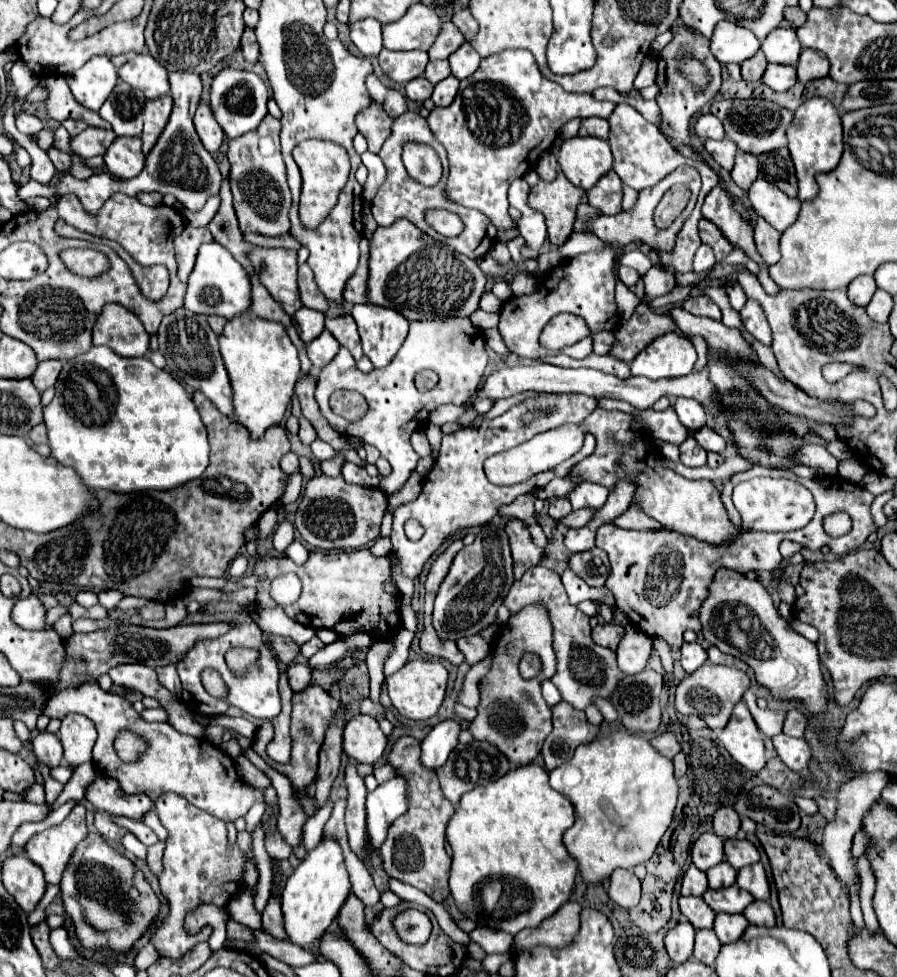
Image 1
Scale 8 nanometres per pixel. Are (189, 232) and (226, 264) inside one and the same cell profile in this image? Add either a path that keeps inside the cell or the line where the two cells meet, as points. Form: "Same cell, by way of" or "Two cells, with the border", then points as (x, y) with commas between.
Two cells, with the border (188, 283), (189, 276), (193, 272), (196, 259), (198, 258), (199, 248), (203, 244), (216, 241)

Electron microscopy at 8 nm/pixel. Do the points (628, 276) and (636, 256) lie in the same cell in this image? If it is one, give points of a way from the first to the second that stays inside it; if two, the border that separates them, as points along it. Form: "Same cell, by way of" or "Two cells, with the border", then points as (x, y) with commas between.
Two cells, with the border (621, 265), (634, 268), (642, 277)

